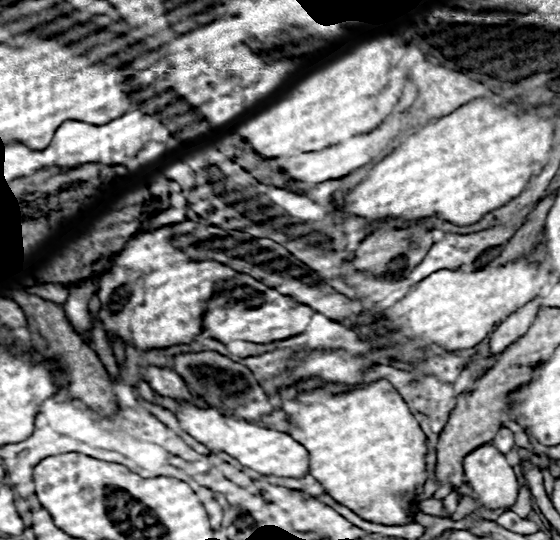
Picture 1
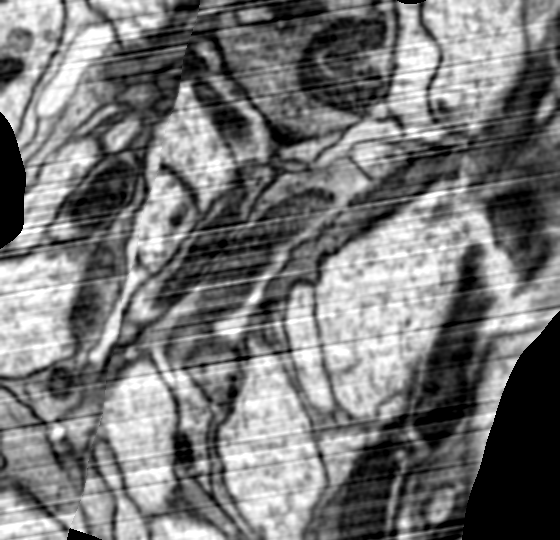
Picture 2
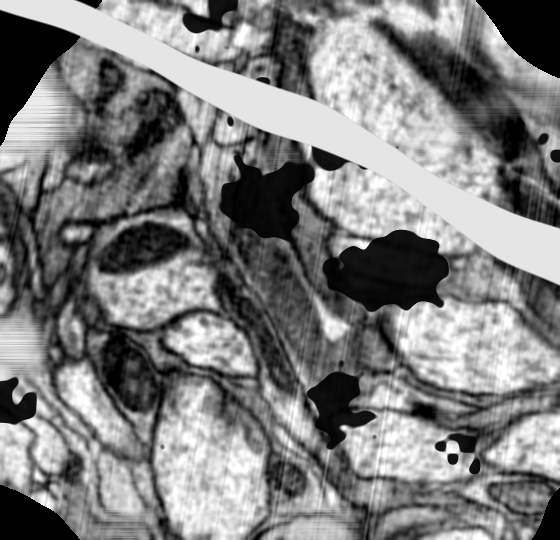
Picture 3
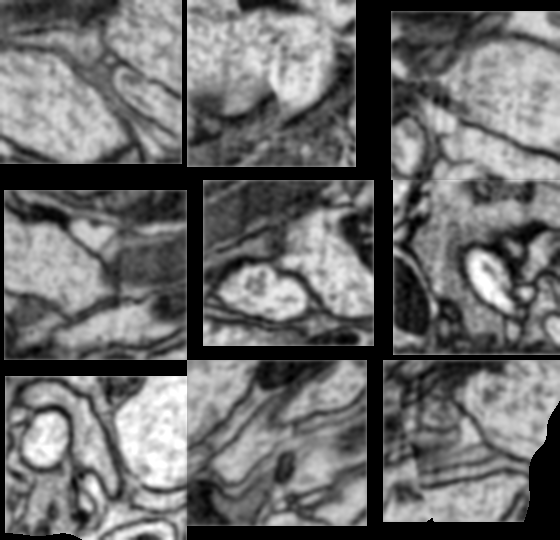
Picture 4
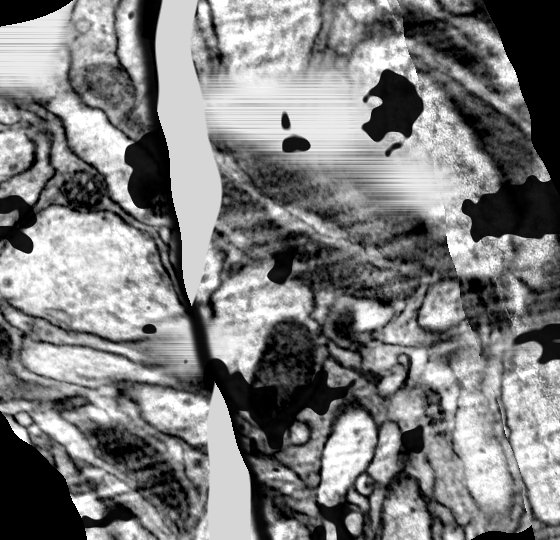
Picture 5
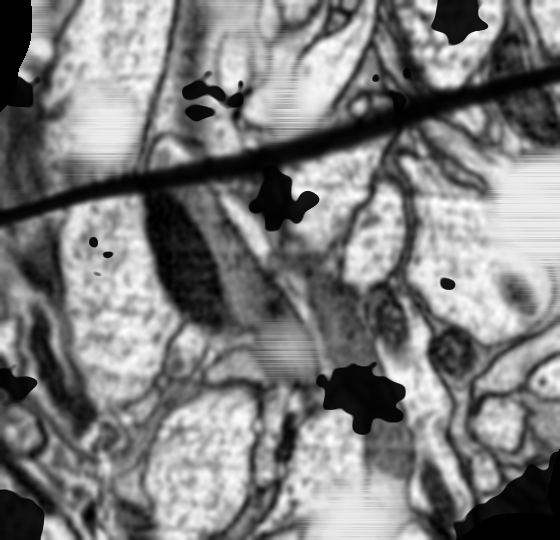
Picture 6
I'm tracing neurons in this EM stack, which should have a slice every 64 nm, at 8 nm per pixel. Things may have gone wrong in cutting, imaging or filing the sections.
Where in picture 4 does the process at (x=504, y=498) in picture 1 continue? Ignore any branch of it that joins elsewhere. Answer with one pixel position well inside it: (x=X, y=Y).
(x=46, y=439)

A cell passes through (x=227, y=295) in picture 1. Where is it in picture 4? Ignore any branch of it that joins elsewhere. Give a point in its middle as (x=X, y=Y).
(x=256, y=290)

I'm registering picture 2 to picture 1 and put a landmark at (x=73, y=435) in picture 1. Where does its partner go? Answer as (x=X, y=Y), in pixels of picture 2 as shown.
(x=79, y=40)

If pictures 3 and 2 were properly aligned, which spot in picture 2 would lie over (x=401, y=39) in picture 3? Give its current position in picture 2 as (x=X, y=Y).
(x=478, y=282)

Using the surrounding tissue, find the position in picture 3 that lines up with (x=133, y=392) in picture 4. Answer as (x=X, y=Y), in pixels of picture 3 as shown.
(x=268, y=481)

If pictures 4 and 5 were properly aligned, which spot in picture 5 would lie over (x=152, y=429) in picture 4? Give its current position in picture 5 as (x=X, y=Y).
(x=51, y=245)

